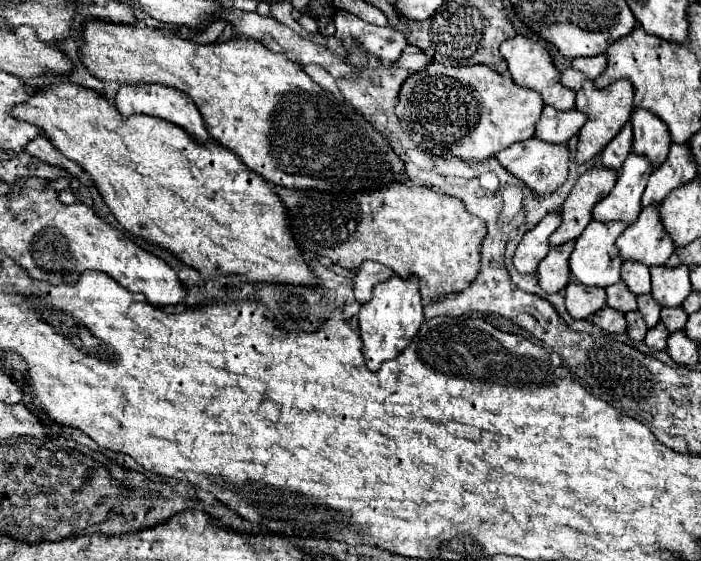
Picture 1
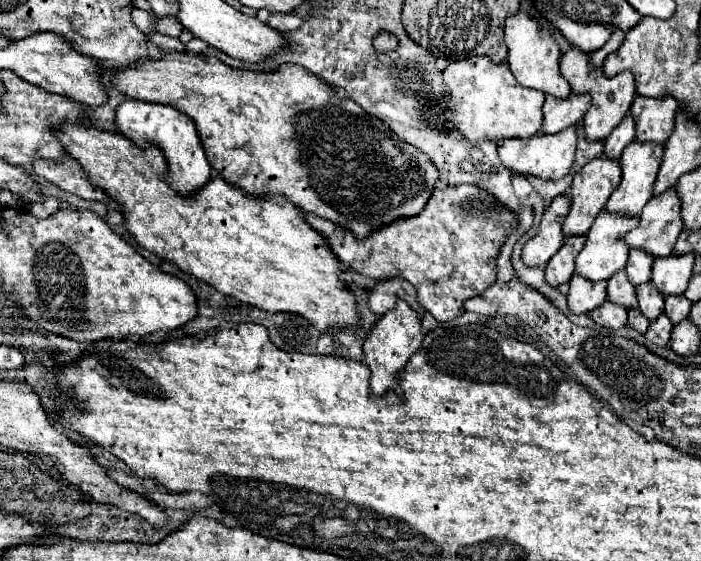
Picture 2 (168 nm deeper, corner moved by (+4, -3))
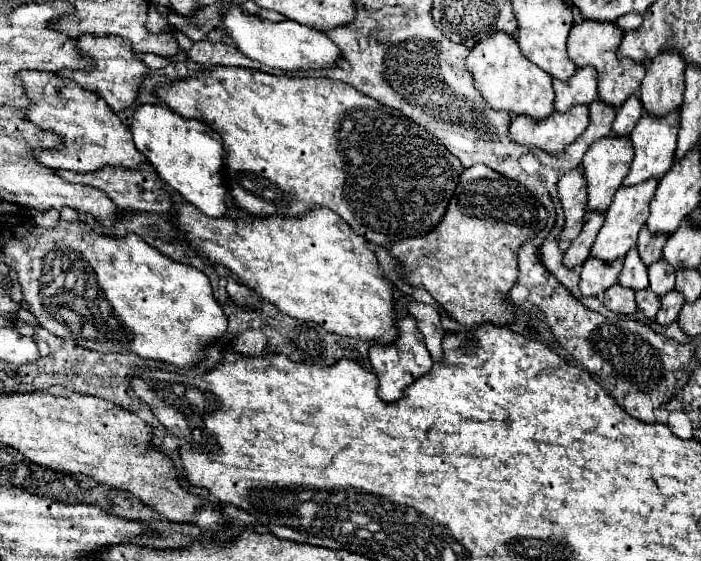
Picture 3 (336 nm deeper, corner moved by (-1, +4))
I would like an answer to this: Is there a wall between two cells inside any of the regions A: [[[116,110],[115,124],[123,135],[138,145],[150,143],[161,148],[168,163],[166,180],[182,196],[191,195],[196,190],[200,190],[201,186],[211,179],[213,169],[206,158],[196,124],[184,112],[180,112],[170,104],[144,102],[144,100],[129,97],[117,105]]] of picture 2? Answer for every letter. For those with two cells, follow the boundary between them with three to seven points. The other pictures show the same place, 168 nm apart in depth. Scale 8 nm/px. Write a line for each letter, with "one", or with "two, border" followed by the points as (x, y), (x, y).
A: one

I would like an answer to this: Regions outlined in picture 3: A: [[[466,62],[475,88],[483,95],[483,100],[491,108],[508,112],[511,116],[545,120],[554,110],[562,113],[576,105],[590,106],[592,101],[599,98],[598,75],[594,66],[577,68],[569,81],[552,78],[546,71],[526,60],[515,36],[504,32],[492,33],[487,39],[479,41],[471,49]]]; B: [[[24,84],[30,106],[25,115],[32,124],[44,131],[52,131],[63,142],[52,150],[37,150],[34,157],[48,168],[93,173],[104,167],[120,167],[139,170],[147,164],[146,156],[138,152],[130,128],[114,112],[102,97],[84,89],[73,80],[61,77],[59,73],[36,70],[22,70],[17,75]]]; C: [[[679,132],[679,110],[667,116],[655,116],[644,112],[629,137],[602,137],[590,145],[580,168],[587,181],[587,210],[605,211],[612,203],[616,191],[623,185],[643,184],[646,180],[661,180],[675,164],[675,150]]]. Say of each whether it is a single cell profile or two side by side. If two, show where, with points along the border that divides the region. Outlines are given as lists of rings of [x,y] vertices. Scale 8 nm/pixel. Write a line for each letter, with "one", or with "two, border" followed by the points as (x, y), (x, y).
A: two, border (553, 78), (553, 106), (555, 109)
B: one
C: two, border (630, 136), (633, 154), (629, 171), (625, 175), (623, 183)

